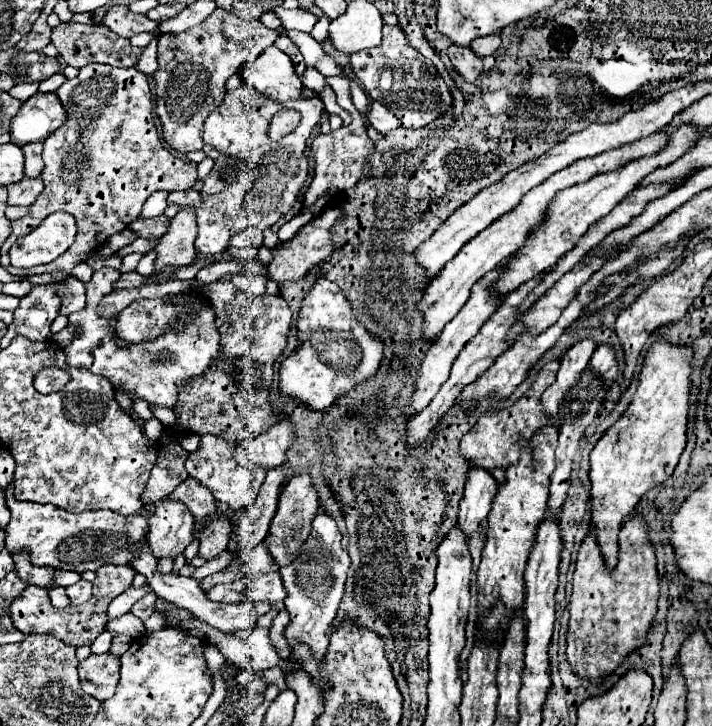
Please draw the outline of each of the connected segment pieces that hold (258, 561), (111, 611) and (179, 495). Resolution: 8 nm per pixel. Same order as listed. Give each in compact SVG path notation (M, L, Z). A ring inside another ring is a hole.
M258 544L244 552L250 574L250 590L246 594L248 600L268 600L268 602L282 602L286 598L286 590L282 586L282 578L278 572L276 562L272 560L268 548L264 544Z
M142 586L142 588L128 588L122 596L118 596L110 606L108 606L108 622L114 618L120 618L122 614L130 612L130 608L134 606L134 602L138 602L146 592L150 590L150 586Z
M186 478L168 498L180 500L180 502L184 502L190 508L190 512L194 514L198 530L204 526L204 520L208 516L216 514L216 500L214 500L214 496L210 496L210 490L202 488L196 480Z

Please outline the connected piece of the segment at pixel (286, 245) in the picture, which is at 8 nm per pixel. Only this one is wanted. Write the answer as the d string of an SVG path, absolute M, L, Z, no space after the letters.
M328 206L326 210L322 210L316 218L312 218L306 226L302 226L298 230L298 234L288 240L288 242L282 242L282 244L276 244L272 248L272 260L268 264L268 276L274 280L274 282L286 282L286 280L298 280L302 278L312 266L324 262L330 252L334 250L332 244L330 244L330 228L334 224L334 220L338 218L338 212L340 208L338 206Z

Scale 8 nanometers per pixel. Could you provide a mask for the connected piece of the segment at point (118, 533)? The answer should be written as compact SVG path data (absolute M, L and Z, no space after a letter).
M13 482L6 489L6 502L12 512L12 520L6 526L6 548L10 554L28 552L34 566L50 566L58 570L96 572L102 564L128 564L134 556L134 548L146 540L146 528L150 512L156 504L146 504L140 516L118 516L116 512L62 512L52 504L34 504L14 500Z

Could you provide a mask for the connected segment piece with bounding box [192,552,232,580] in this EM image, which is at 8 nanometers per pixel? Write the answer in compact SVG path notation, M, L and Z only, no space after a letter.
M222 552L220 556L208 560L204 566L196 568L194 574L192 574L192 578L194 578L194 580L202 580L202 578L214 574L214 572L220 572L220 570L224 570L224 568L230 564L230 560L232 560L232 554L230 554L230 552Z

